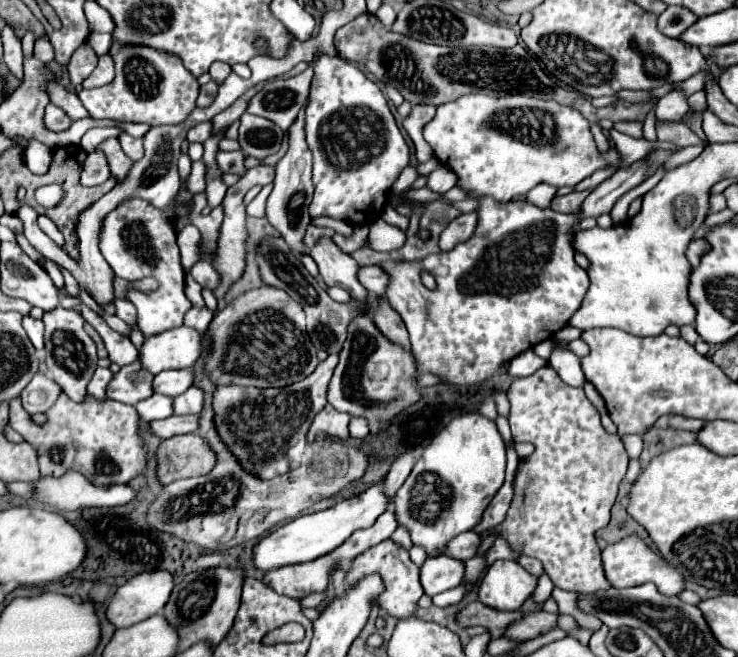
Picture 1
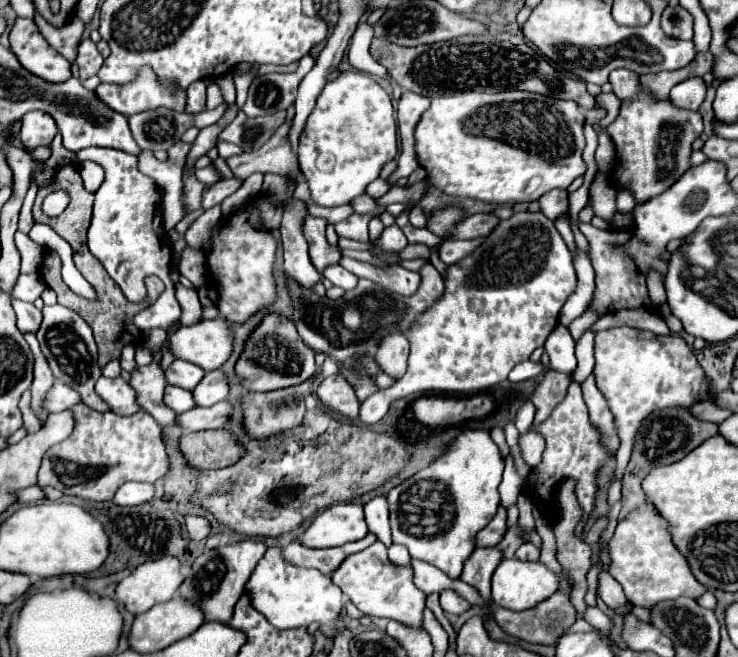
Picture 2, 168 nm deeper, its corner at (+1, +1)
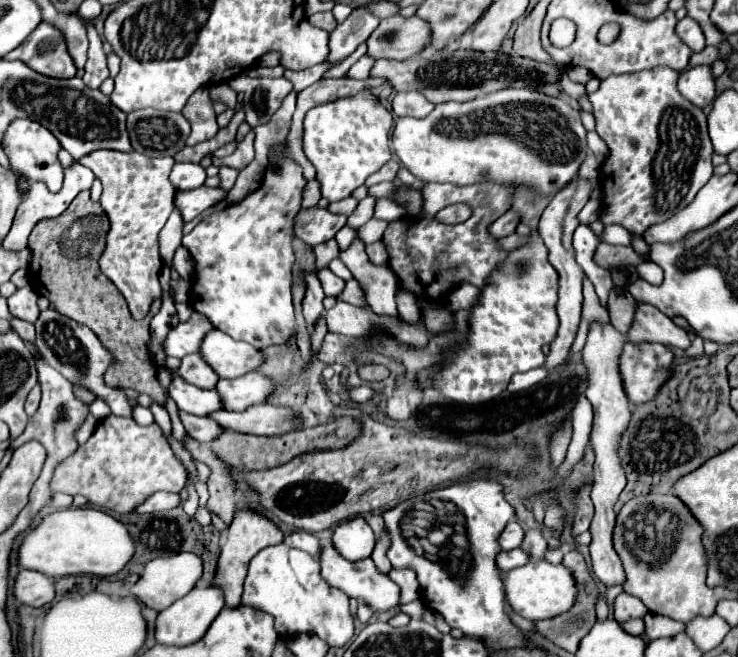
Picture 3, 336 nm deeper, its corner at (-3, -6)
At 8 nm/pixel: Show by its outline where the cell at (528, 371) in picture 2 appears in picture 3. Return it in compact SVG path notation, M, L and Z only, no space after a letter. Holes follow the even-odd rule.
M538 367L538 369L532 369L528 373L516 373L508 385L508 391L510 393L516 393L516 391L524 391L536 383L540 383L544 377L548 375L548 371L544 367Z

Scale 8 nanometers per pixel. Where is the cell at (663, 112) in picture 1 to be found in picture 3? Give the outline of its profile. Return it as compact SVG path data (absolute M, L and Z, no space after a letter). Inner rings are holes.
M690 67L678 79L680 93L696 107L708 107L716 97L716 83L710 67Z

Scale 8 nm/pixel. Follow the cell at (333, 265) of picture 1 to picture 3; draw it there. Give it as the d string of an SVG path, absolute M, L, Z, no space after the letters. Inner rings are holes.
M312 207L312 209L302 209L296 215L294 233L304 243L318 245L332 239L336 231L344 225L346 225L346 215L336 215L336 213L330 213L328 209Z

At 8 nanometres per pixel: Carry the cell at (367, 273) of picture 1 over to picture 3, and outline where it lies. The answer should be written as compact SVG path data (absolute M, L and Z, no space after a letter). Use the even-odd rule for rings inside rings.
M322 269L316 275L318 275L318 279L320 279L322 287L324 287L326 297L336 297L344 289L344 281L340 277L336 277L330 269Z

